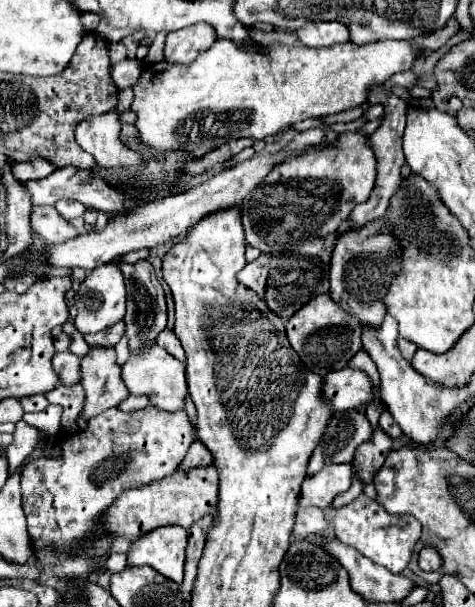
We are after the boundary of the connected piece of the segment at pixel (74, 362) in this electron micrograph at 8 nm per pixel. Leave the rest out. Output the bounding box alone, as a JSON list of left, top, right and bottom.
[53,352,81,386]

